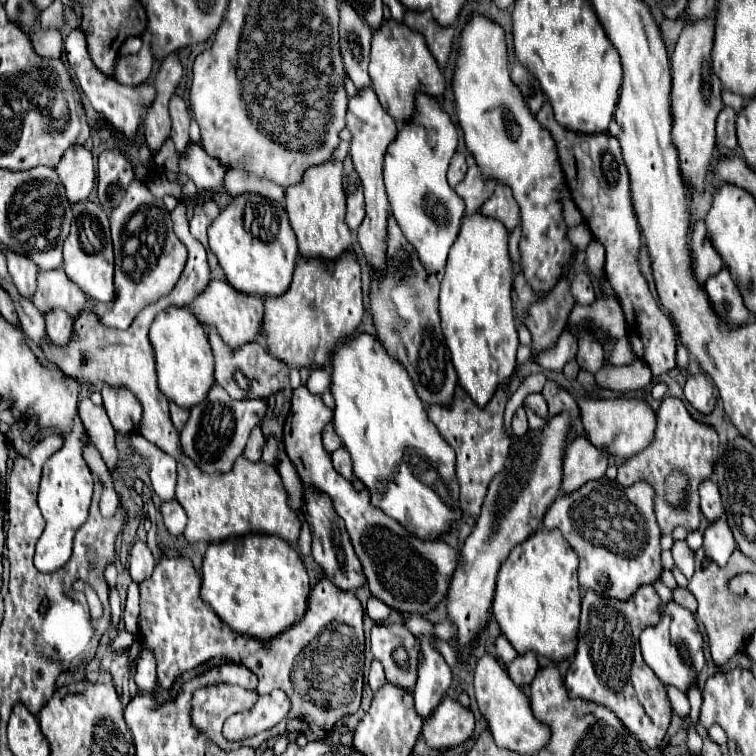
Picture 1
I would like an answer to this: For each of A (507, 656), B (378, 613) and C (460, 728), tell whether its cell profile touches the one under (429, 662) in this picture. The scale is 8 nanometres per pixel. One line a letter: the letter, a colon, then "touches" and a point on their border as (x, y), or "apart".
A: apart
B: apart
C: touches (434, 708)

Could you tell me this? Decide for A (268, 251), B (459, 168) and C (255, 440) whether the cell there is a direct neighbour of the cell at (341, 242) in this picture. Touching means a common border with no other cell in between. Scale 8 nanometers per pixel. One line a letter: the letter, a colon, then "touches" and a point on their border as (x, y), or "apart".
A: touches (292, 229)
B: apart
C: apart

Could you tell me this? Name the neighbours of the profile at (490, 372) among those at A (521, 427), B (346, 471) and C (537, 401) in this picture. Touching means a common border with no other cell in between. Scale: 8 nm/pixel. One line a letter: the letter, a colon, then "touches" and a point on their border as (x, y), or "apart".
A: apart
B: apart
C: apart

